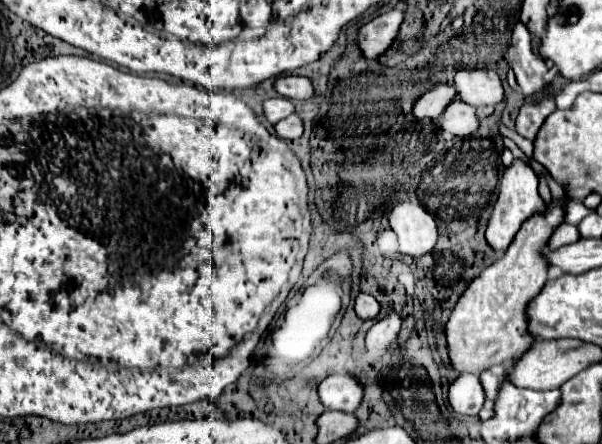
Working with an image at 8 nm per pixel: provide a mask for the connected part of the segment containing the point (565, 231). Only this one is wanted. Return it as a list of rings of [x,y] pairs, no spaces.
[[[559,225],[551,239],[549,239],[549,249],[559,249],[561,245],[567,245],[567,243],[575,243],[579,239],[579,231],[575,225]]]

